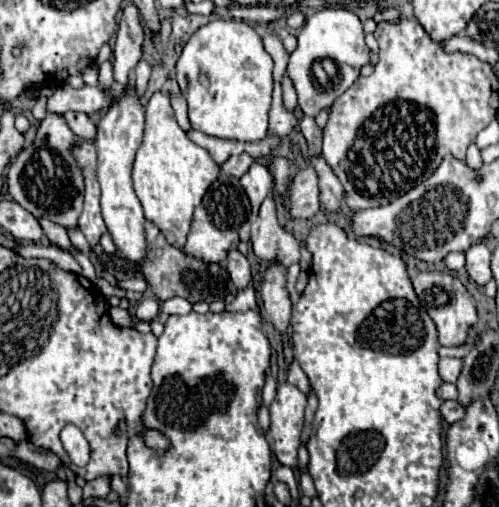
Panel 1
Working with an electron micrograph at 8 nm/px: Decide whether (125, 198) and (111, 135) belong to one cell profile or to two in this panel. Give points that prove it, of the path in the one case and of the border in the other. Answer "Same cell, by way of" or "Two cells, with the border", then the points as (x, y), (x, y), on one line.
Same cell, by way of (120, 167)

